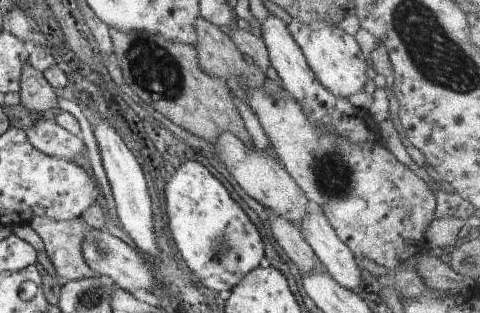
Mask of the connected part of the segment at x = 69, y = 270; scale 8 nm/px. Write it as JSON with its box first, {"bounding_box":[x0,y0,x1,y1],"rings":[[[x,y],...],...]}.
{"bounding_box":[29,216,98,281],"rings":[[[33,216],[29,224],[43,240],[46,254],[60,278],[76,281],[98,275],[85,262],[82,246],[88,227],[82,217],[56,221],[46,216]]]}

